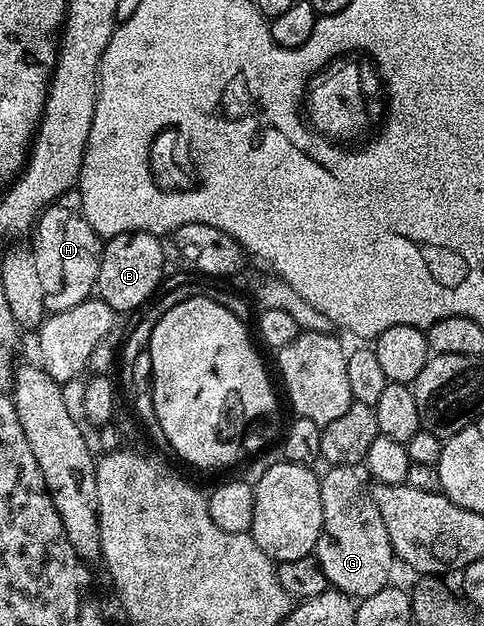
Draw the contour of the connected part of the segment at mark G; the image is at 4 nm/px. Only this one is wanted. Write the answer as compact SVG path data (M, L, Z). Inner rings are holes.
M328 466L325 471L320 474L322 532L318 536L314 559L331 589L341 590L353 600L374 596L374 592L389 585L391 578L388 577L394 563L386 524L382 524L382 516L366 486L364 490L365 479L360 479L353 467Z

